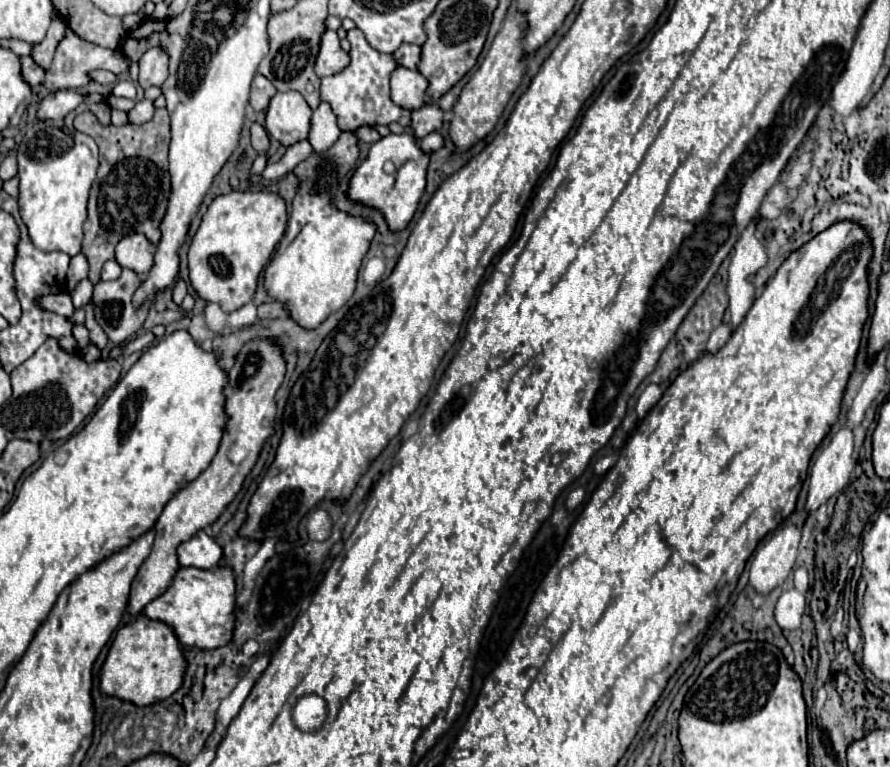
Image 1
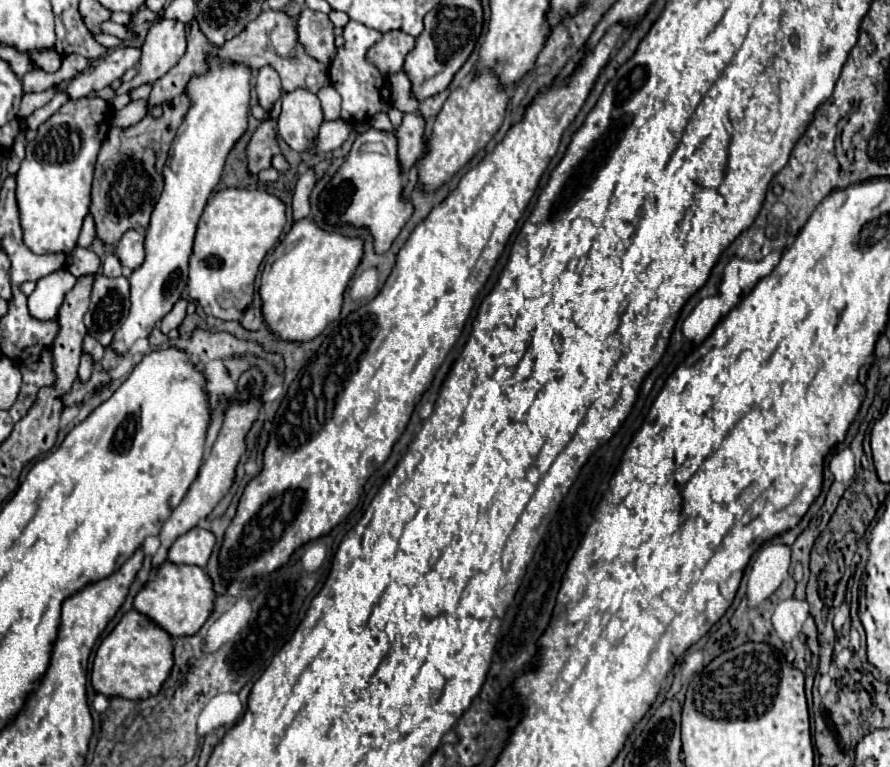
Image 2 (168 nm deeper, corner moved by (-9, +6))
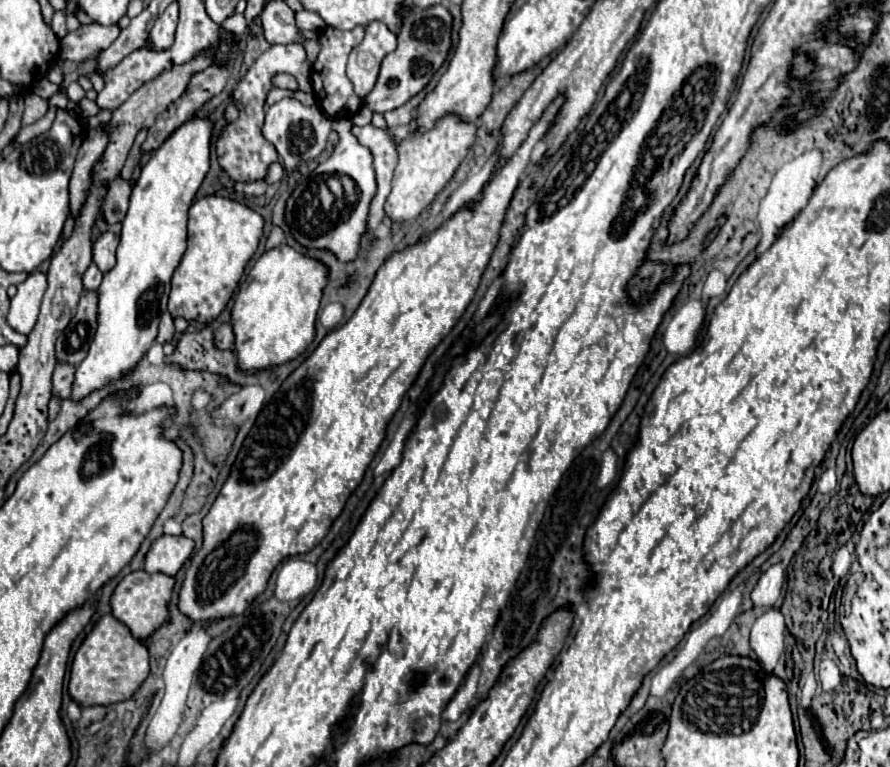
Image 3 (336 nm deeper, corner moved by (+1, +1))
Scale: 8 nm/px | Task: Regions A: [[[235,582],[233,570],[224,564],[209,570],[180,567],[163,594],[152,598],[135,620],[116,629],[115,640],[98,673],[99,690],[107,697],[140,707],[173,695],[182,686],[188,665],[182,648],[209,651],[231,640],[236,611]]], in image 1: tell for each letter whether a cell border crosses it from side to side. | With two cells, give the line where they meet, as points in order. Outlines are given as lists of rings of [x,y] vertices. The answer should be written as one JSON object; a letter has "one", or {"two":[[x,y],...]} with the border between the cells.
{"A":{"two":[[141,615],[162,621],[172,631],[182,647]]}}

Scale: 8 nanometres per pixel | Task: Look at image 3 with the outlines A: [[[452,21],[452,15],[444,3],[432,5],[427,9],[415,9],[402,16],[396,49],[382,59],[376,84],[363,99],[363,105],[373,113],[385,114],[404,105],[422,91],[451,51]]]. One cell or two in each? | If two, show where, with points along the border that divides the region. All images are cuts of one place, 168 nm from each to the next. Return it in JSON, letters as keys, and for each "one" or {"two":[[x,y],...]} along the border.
{"A":"one"}

